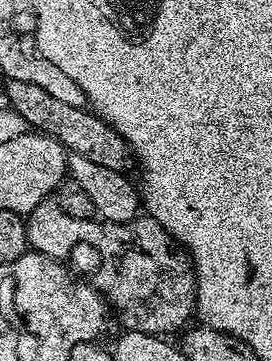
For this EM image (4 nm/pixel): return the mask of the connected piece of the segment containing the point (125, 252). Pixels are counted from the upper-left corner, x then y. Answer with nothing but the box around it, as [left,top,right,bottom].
[25,197,196,336]

